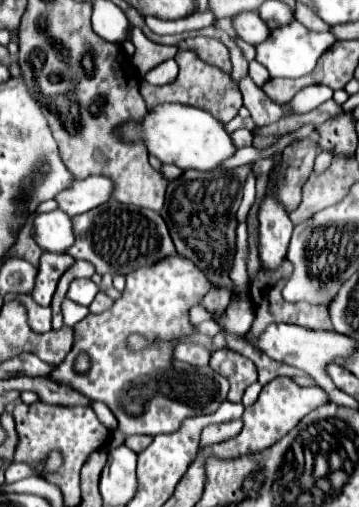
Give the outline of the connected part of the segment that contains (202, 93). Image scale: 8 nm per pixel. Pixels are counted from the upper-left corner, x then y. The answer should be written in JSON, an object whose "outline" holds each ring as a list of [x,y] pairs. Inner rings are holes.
{"outline":[[[177,51],[175,57],[179,65],[179,77],[171,85],[163,87],[153,87],[147,81],[141,81],[141,95],[151,109],[155,103],[189,103],[193,107],[199,107],[207,113],[211,113],[215,119],[219,119],[222,124],[226,124],[237,116],[239,109],[243,106],[242,95],[237,83],[231,81],[231,77],[217,67],[205,65],[193,51]]]}

